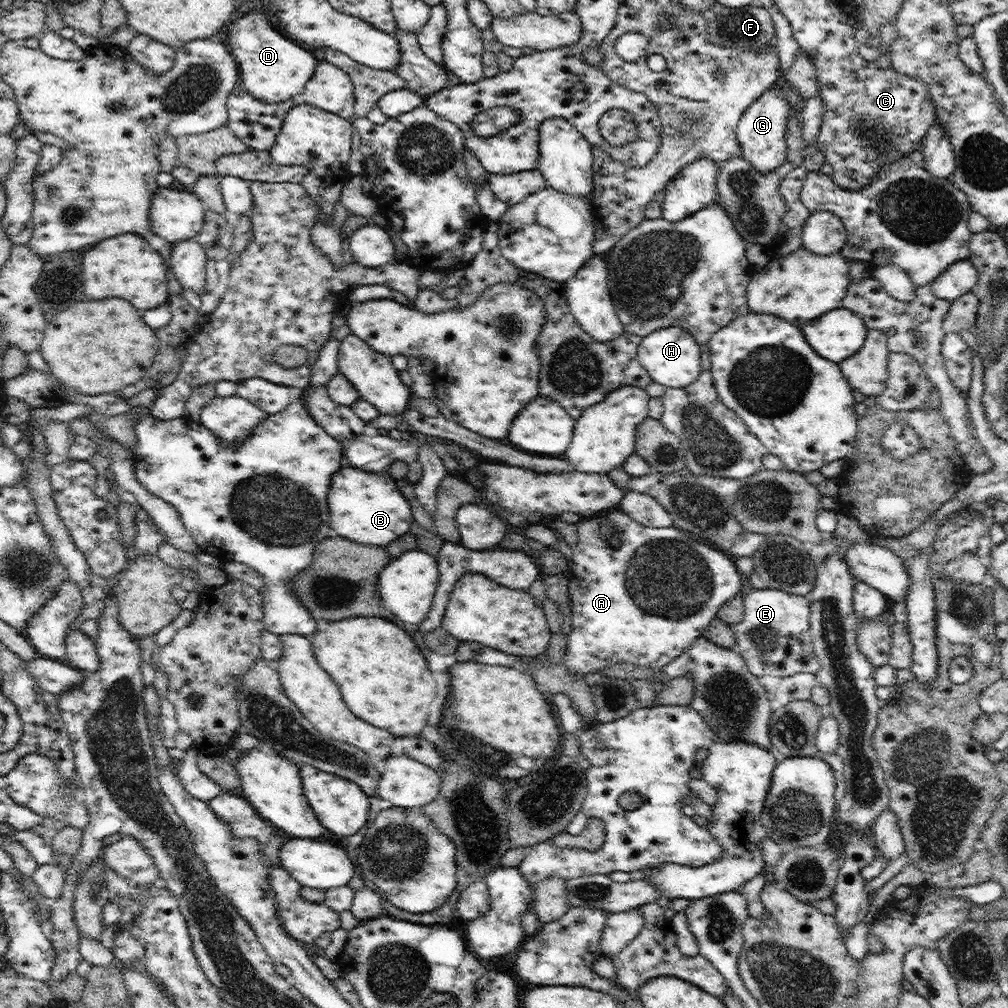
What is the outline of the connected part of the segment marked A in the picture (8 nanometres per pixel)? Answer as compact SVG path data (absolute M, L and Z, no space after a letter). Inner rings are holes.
M614 508L597 518L581 517L577 531L579 537L571 546L568 571L572 630L568 634L568 652L563 663L572 675L604 672L610 665L620 662L661 670L688 649L696 638L705 635L706 628L725 602L747 589L745 576L736 567L735 559L674 525L666 528L644 526L621 509ZM610 530L617 530L619 546L613 547L606 540Z

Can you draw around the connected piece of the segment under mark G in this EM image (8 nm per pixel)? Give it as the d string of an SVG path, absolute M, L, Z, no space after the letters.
M774 83L752 102L738 121L736 136L742 149L742 156L760 173L771 173L787 161L786 131L790 106L784 89L778 83Z

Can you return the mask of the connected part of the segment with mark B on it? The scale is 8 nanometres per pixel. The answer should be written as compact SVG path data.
M347 465L340 467L332 475L328 506L332 528L340 536L358 544L388 546L396 538L408 533L414 521L410 503L388 472L366 472Z

